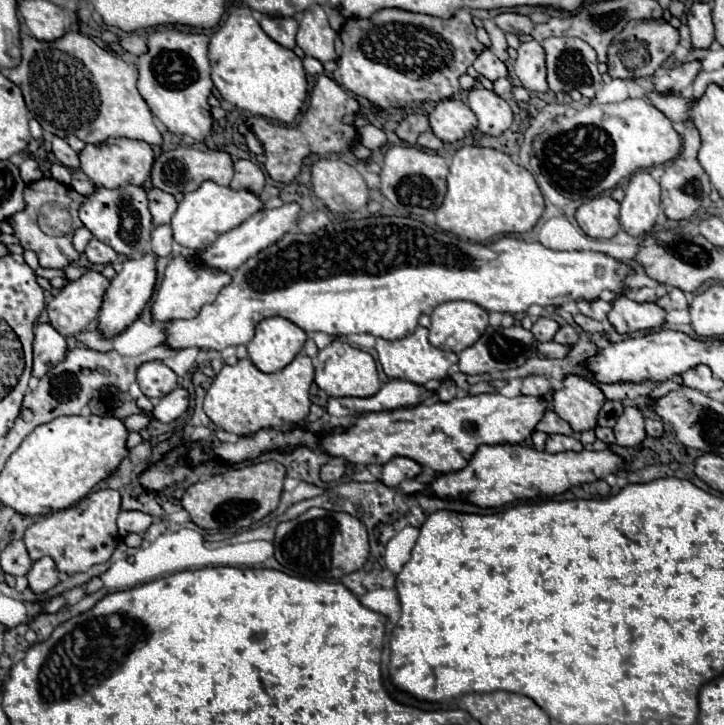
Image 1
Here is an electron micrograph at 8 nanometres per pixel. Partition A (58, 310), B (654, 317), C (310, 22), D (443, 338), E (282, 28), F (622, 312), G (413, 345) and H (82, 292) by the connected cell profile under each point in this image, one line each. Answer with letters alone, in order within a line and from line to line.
A H
B F
C
D
E
G

